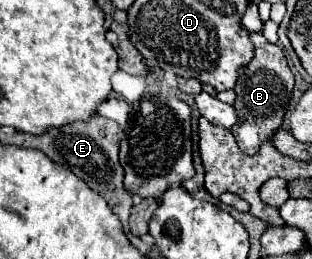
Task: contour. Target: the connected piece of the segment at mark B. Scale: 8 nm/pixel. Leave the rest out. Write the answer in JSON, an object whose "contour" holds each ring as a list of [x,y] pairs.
{"contour":[[[249,34],[249,38],[255,46],[255,56],[245,66],[245,76],[241,76],[235,86],[235,92],[237,92],[235,108],[237,108],[241,122],[237,126],[233,126],[231,132],[233,132],[239,148],[245,154],[255,154],[259,150],[259,146],[263,142],[271,140],[273,132],[277,128],[281,128],[281,120],[289,106],[289,98],[291,98],[291,90],[293,90],[293,74],[287,66],[285,54],[281,52],[281,48],[277,44],[267,42],[267,38],[263,34]]]}

